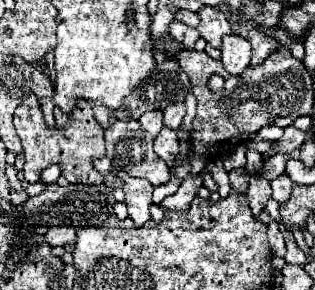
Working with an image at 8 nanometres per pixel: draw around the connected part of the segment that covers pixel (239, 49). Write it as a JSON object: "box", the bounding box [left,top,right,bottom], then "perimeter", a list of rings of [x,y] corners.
{"box":[221,35,251,75],"perimeter":[[[225,35],[221,45],[221,63],[231,75],[241,75],[249,67],[251,43],[239,35]]]}

